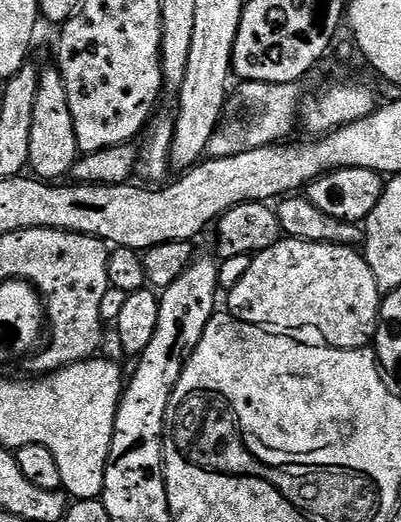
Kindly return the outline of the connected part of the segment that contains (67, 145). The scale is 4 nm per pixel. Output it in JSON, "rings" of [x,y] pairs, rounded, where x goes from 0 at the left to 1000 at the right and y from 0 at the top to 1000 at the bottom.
{"rings":[[[110,130],[92,159],[92,192],[82,197],[82,243],[72,251],[75,330],[100,347],[145,349],[180,330],[187,310],[197,307],[192,251],[182,236],[182,213],[172,213],[172,182],[162,174],[162,151],[145,130]]]}

